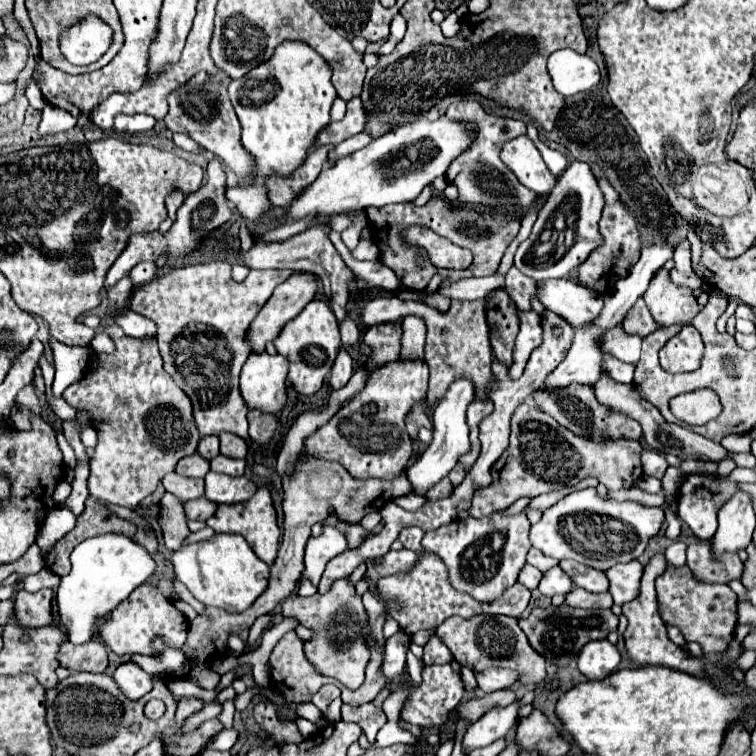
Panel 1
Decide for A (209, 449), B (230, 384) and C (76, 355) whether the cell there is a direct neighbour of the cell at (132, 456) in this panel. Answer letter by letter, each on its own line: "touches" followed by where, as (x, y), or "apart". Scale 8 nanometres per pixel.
A: touches (198, 443)
B: touches (178, 386)
C: touches (79, 378)

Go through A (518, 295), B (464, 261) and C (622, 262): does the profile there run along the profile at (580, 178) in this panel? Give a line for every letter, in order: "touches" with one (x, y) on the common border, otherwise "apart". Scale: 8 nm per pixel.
A: touches (524, 274)
B: apart
C: touches (598, 224)

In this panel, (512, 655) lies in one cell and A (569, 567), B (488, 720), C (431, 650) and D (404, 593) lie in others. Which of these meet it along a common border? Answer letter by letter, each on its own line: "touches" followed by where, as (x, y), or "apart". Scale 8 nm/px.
A: apart
B: apart
C: touches (445, 644)
D: touches (476, 614)

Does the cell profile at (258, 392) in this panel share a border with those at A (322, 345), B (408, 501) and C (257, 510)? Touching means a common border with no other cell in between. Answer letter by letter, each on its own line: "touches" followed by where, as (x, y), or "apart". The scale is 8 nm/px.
A: touches (288, 365)
B: apart
C: apart

